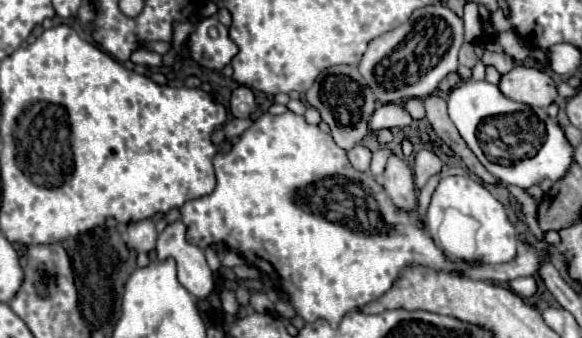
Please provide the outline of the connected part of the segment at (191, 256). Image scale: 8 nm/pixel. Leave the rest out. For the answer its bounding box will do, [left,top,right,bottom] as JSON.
[156,220,214,300]

